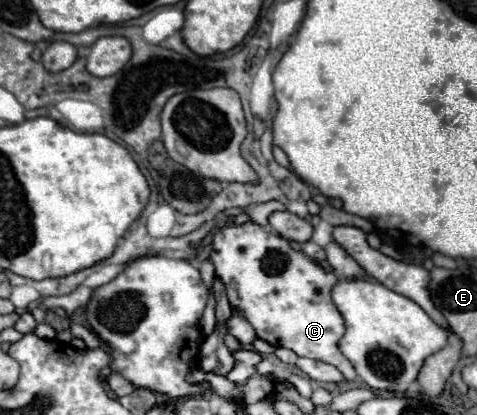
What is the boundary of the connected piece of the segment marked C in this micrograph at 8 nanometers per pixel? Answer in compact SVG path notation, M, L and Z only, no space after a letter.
M245 222L245 224L225 224L213 234L211 242L211 254L209 260L215 266L215 276L225 284L225 292L229 298L231 308L241 314L255 330L257 338L269 342L271 346L283 346L293 350L297 356L321 360L325 364L335 366L345 380L357 380L353 364L341 354L337 342L345 334L345 320L337 312L331 290L337 284L337 276L329 270L323 270L317 262L309 260L303 252L297 252L291 248L289 240L279 236L273 230L261 228L257 222Z

